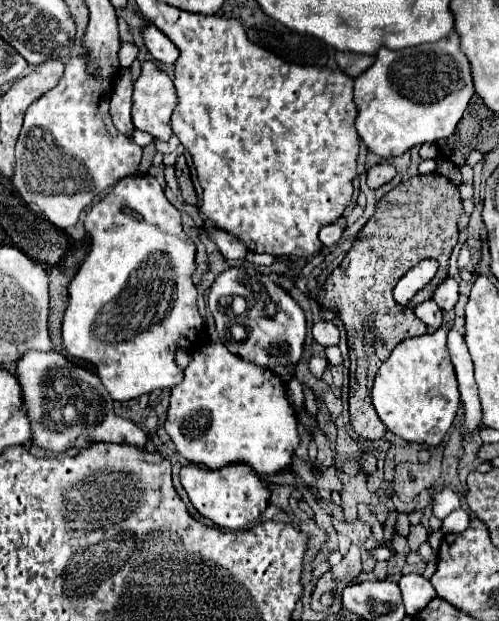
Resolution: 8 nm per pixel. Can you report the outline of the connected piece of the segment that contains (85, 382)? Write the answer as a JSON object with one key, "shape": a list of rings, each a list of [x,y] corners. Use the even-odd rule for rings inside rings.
{"shape":[[[26,351],[16,361],[16,379],[20,383],[24,411],[32,427],[32,445],[46,451],[80,449],[88,441],[146,445],[144,431],[132,421],[114,413],[114,401],[98,375],[74,365],[56,351]]]}

